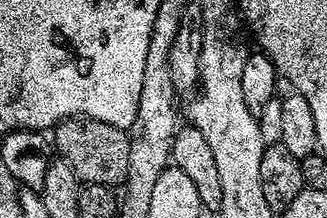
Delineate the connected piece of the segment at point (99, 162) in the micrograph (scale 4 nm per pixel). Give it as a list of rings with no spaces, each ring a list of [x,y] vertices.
[[[77,116],[65,118],[57,122],[54,127],[54,150],[63,161],[74,168],[81,183],[93,186],[102,184],[113,188],[123,187],[128,179],[130,168],[130,144],[132,143],[129,131],[120,130],[114,124],[106,124],[102,120],[94,120]]]

